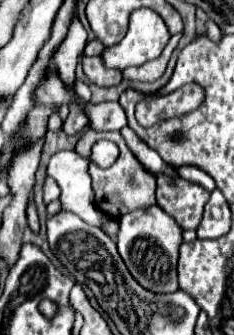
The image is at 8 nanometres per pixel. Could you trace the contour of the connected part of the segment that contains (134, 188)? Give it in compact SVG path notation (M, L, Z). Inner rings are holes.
M87 130L79 142L77 142L77 152L85 158L91 156L91 148L95 144L95 140L113 140L119 146L119 158L115 160L115 164L111 164L109 168L99 168L95 162L89 164L89 174L93 180L93 194L95 194L95 204L101 212L109 214L111 218L121 218L127 212L139 210L139 208L149 208L155 204L156 177L150 174L141 166L141 162L135 158L135 154L129 150L129 146L125 144L123 136L119 132L95 132L95 130Z

